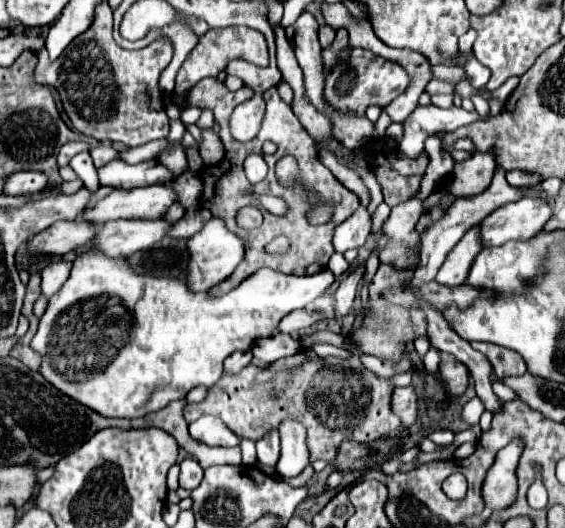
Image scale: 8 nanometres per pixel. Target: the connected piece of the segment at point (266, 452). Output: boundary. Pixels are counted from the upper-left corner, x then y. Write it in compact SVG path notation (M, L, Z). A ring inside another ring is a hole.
M279 430L267 432L259 442L257 442L257 458L259 462L267 466L275 466L279 458Z

